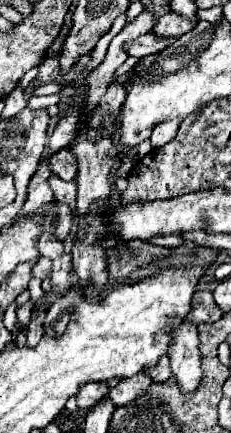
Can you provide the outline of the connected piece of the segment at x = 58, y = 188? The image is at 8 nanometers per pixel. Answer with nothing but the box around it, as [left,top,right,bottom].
[48,174,76,210]

